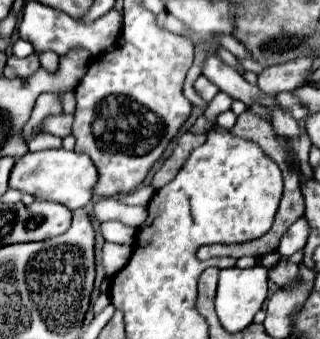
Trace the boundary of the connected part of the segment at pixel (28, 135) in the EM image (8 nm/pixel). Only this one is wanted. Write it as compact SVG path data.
M40 94L36 104L34 104L34 110L32 110L32 116L30 120L26 122L23 129L23 138L28 143L33 138L33 130L38 124L42 124L42 120L50 114L62 114L62 108L60 108L60 94Z

